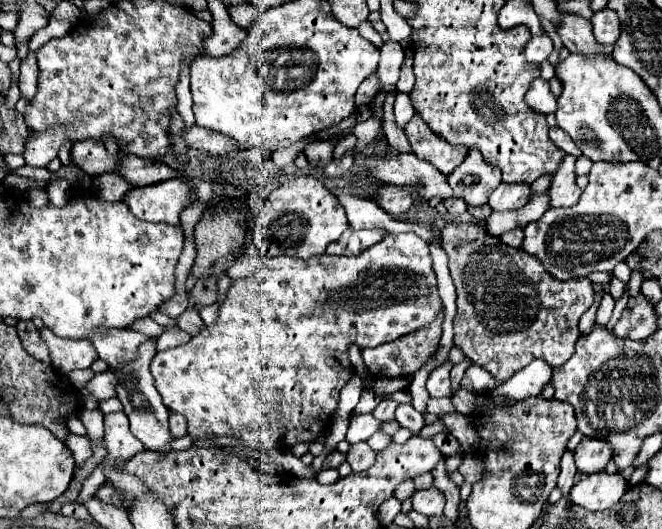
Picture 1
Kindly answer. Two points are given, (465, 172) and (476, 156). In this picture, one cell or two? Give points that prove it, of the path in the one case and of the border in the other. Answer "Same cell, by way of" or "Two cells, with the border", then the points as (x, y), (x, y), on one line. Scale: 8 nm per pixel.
Same cell, by way of (470, 164)

